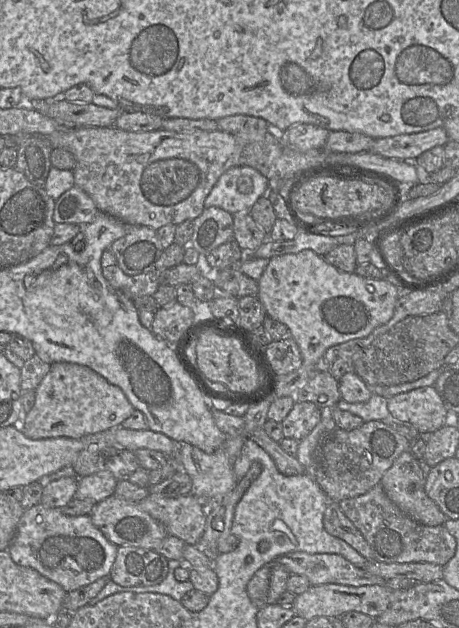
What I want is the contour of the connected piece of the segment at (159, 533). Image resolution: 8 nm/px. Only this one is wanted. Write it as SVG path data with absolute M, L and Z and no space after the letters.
M114 495L98 502L90 514L92 523L117 547L131 546L155 550L168 535L163 525L139 507Z

